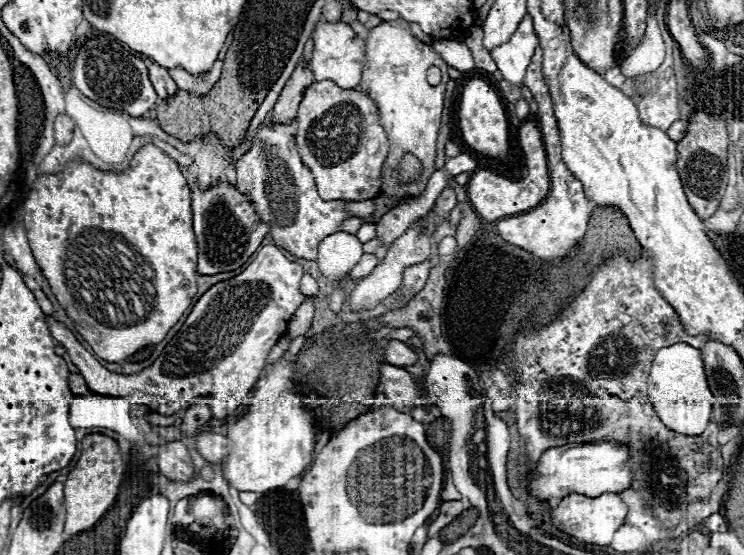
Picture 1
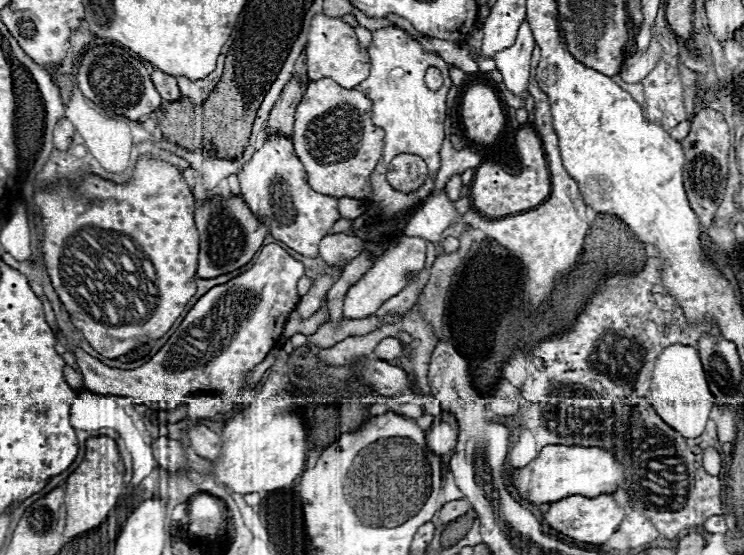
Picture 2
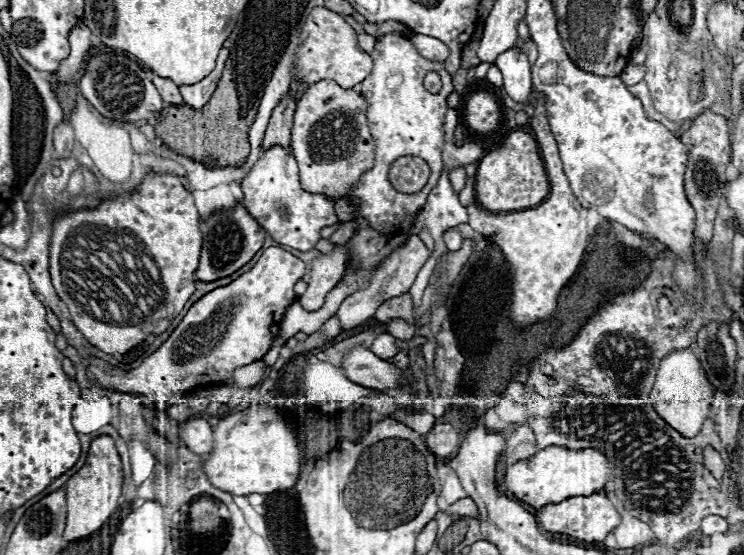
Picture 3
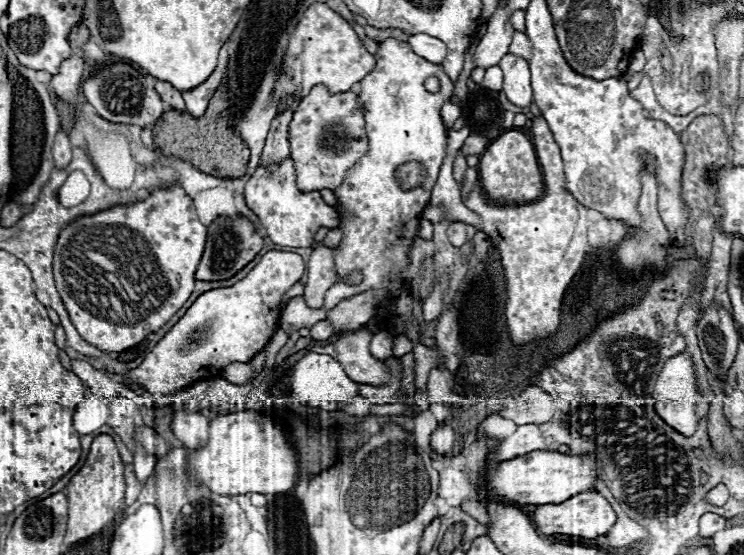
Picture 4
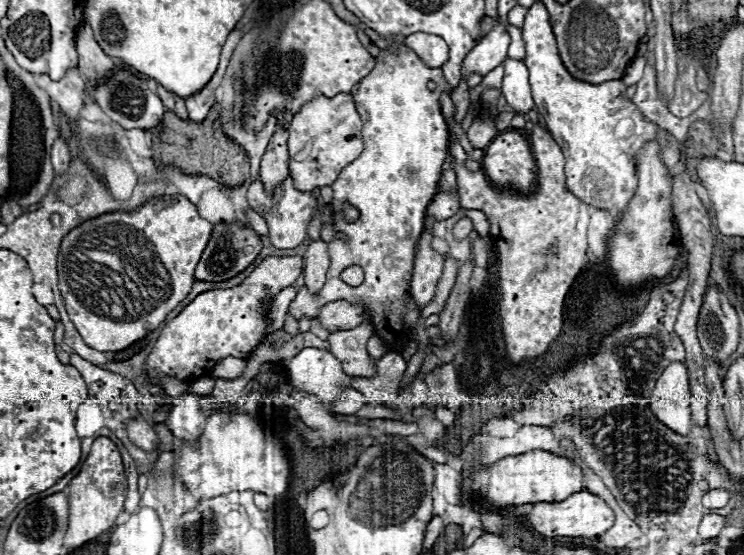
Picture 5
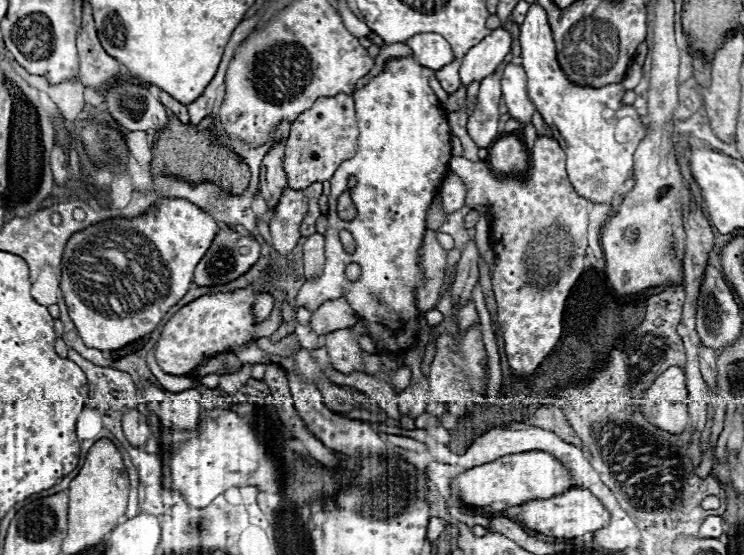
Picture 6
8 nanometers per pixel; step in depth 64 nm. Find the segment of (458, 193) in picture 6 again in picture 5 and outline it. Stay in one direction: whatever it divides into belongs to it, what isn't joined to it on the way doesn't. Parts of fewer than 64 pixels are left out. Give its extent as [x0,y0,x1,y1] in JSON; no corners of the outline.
[426,194,458,220]

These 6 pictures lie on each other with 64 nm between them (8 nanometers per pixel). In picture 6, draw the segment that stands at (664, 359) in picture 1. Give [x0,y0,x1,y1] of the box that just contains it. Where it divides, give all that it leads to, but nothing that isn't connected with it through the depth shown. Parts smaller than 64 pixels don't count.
[638,366,688,434]

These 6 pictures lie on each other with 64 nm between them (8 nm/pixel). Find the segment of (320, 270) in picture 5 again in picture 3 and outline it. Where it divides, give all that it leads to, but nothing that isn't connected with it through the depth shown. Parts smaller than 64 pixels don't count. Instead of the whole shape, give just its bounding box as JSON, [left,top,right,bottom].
[298,248,346,312]

